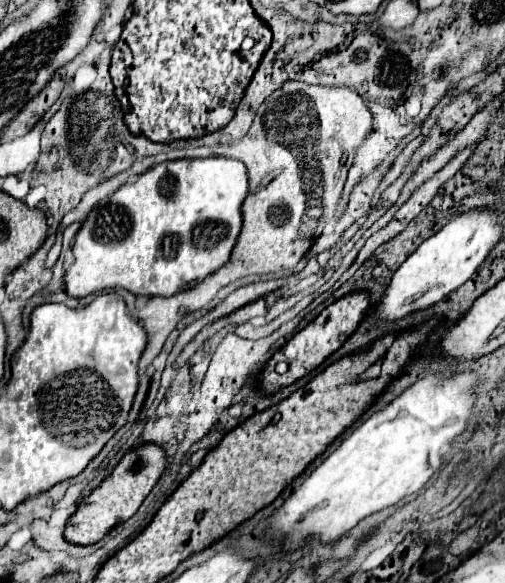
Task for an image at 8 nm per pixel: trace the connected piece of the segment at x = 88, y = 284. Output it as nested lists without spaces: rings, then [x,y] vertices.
[[[183,158],[157,164],[145,174],[123,184],[105,204],[99,204],[83,222],[75,236],[75,264],[65,272],[65,290],[73,298],[83,298],[107,288],[125,288],[131,294],[173,296],[203,282],[223,268],[243,226],[243,202],[249,196],[249,176],[239,160]]]

